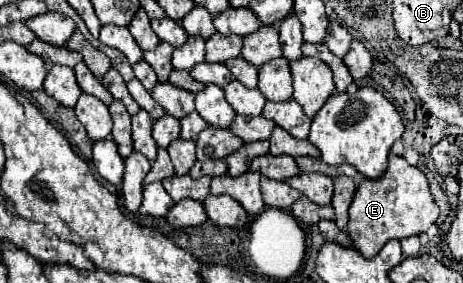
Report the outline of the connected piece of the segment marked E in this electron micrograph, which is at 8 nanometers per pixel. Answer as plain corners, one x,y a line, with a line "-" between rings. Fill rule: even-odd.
389,155
389,167
381,179
363,179
357,187
355,199
349,207
349,225
347,233
353,241
353,247
363,257
373,257
389,239
405,239
411,235
425,233
439,217
439,207
435,205
427,177
411,167
403,157

